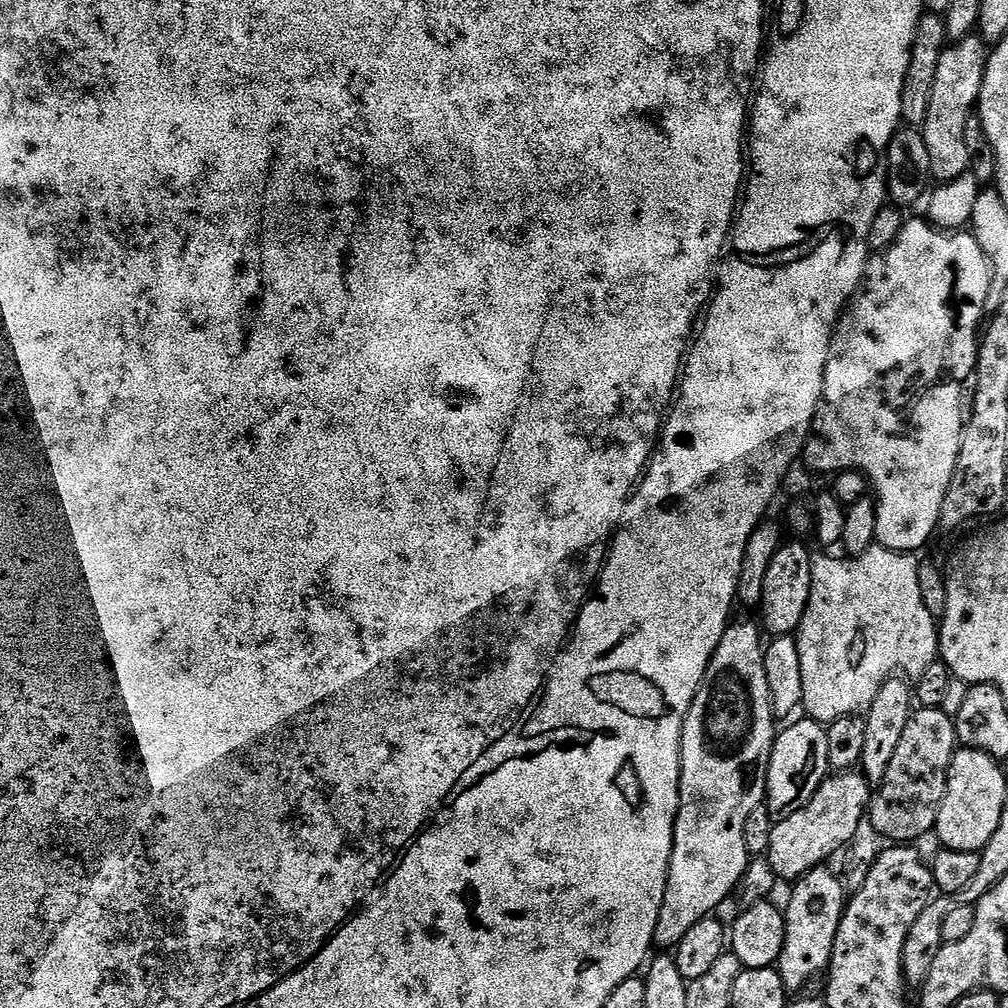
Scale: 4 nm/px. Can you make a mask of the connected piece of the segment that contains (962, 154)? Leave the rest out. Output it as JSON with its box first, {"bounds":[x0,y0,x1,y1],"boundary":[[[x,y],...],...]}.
{"bounds":[922,34,990,184],"boundary":[[[973,34],[949,43],[938,58],[938,75],[934,78],[934,94],[930,94],[930,110],[922,125],[926,151],[930,154],[932,180],[949,184],[969,175],[970,150],[966,150],[966,128],[980,102],[984,71],[990,55],[989,45]]]}

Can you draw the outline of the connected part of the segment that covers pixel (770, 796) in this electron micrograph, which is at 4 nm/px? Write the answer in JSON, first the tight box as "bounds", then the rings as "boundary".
{"bounds":[766,718,830,818],"boundary":[[[803,718],[797,724],[792,724],[788,729],[781,731],[776,737],[774,746],[772,747],[772,760],[768,763],[768,791],[766,793],[766,807],[768,813],[774,818],[783,818],[794,814],[798,810],[802,810],[802,806],[806,806],[806,802],[810,802],[810,798],[814,798],[814,794],[822,786],[822,782],[828,779],[830,769],[828,766],[828,755],[830,749],[826,747],[826,738],[828,730],[825,725],[818,720],[811,718]]]}

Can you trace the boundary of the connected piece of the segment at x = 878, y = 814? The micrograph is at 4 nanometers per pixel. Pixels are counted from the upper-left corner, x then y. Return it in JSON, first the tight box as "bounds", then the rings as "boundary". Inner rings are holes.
{"bounds":[866,707,958,842],"boundary":[[[917,707],[913,711],[910,722],[906,722],[906,730],[902,730],[902,738],[898,742],[898,750],[894,750],[894,758],[886,766],[886,774],[875,789],[866,813],[867,823],[888,842],[916,842],[919,836],[931,833],[936,827],[936,819],[940,813],[942,802],[946,798],[950,766],[958,751],[956,738],[956,722],[947,716],[942,708]]]}

